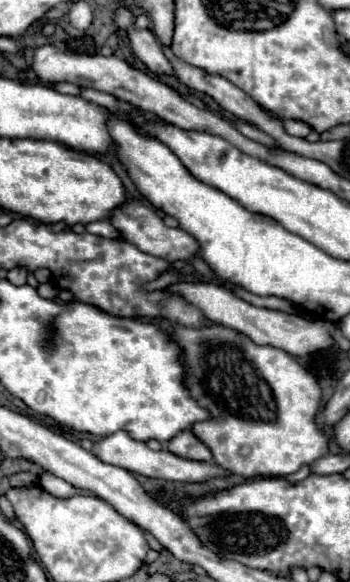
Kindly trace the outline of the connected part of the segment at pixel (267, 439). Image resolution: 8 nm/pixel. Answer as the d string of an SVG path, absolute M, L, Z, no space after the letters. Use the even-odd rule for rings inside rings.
M168 326L172 338L182 346L182 362L186 366L186 386L210 412L210 420L198 422L192 426L192 432L212 450L214 460L230 470L232 474L240 474L244 478L252 476L288 476L298 472L302 466L310 466L320 456L328 454L328 436L318 428L316 414L322 402L322 388L318 380L302 368L290 354L274 346L258 346L244 334L226 328L226 326L210 326L210 328L184 328L184 326ZM248 444L252 452L248 456L240 456L240 446Z

